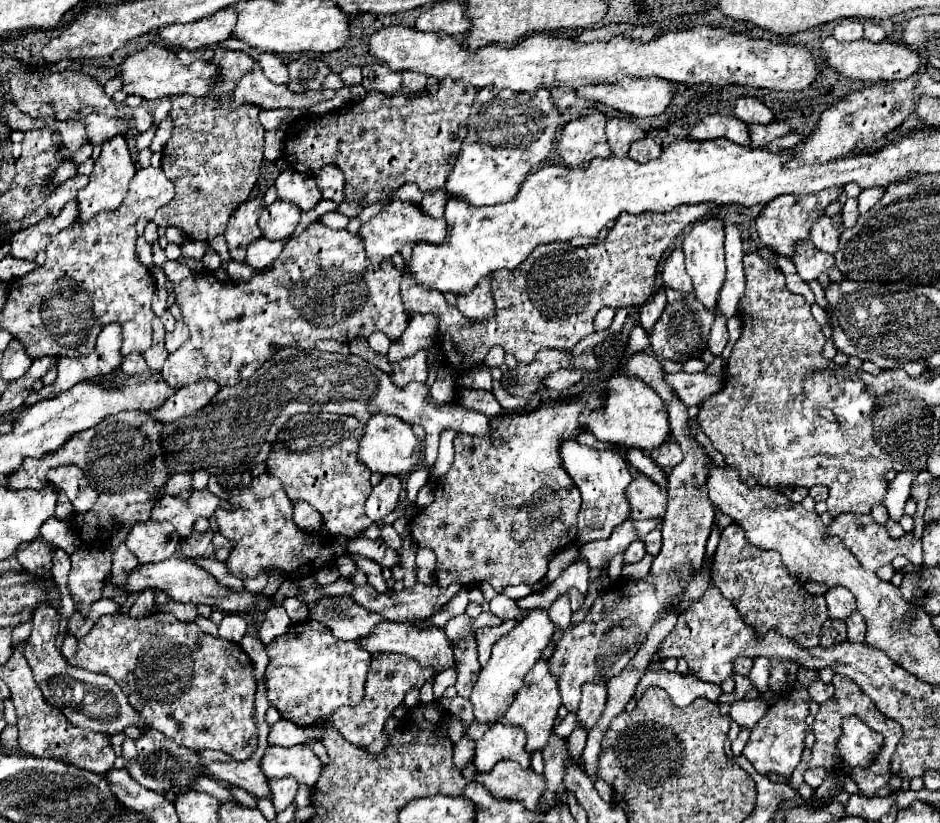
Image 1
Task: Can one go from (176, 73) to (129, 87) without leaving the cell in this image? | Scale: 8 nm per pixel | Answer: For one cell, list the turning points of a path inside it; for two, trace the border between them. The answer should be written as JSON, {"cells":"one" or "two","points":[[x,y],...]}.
{"cells":"one","points":[[170,82]]}

